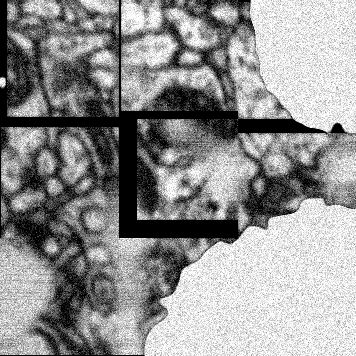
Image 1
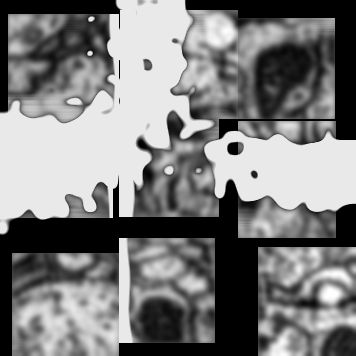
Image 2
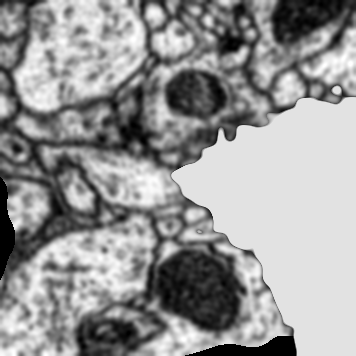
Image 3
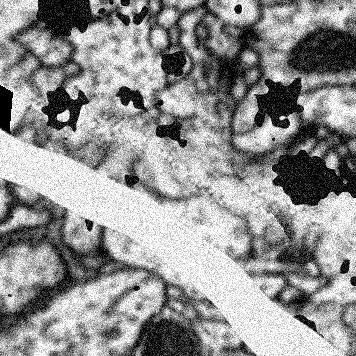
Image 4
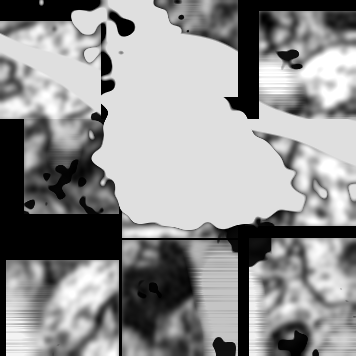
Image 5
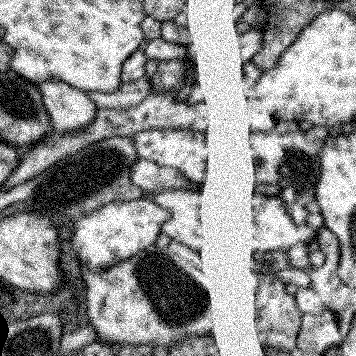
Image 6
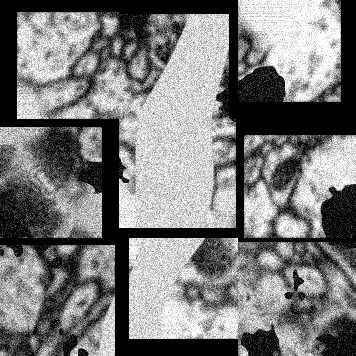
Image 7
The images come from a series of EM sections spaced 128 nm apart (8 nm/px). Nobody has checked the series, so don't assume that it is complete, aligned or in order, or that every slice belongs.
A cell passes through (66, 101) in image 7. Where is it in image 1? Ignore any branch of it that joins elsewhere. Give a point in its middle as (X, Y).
(153, 50)

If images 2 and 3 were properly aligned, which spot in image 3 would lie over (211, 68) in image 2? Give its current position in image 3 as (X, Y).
(211, 28)

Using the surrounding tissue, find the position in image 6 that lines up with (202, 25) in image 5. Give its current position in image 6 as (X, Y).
(175, 92)

